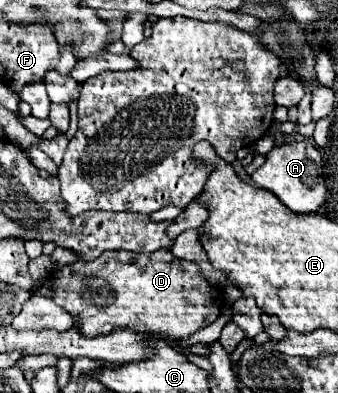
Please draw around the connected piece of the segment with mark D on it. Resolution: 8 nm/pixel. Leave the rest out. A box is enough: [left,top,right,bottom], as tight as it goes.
[46,249,222,339]

